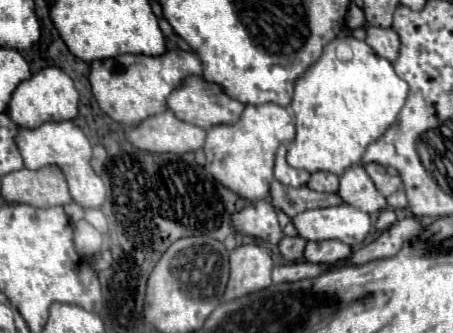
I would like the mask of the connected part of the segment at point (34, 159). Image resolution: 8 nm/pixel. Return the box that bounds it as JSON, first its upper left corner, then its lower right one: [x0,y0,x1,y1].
[16,122,106,210]

